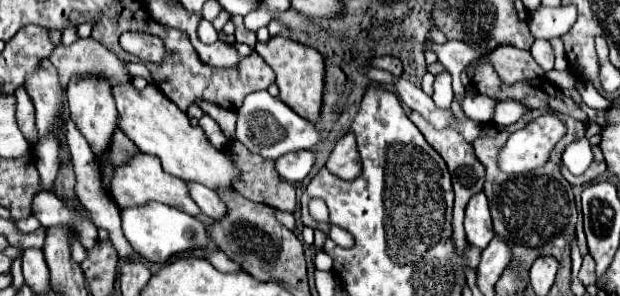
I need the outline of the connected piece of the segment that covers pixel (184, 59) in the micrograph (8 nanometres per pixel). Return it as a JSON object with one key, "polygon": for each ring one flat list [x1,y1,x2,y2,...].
{"polygon":[[183,39,167,41,165,47,167,47,167,57,163,59,163,65,147,63,147,69,151,71,157,87,181,111,187,111,187,107,191,103,195,103,195,99,205,99,205,101,211,101,219,107,237,111,241,107,245,95,249,95,253,91,267,89,275,81,275,73,271,71,271,67,257,53,251,53,249,57,243,57,239,61,239,69,211,69,209,65,203,65,203,61,199,61,199,55,195,53,191,41,185,41,185,43,183,43]]}

